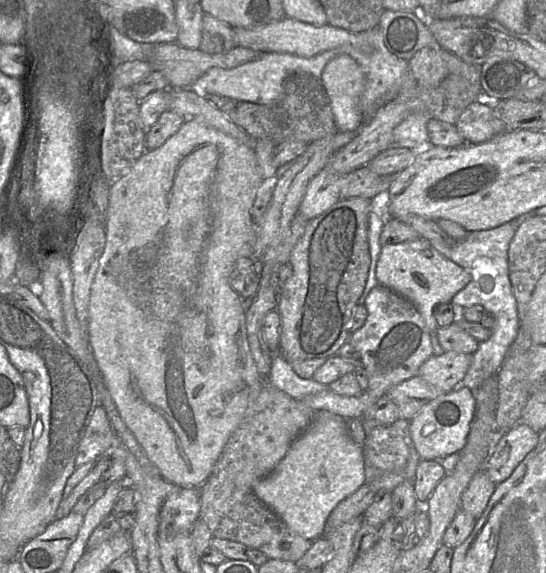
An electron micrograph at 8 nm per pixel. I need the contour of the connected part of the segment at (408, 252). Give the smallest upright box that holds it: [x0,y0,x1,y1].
[376,238,470,333]

